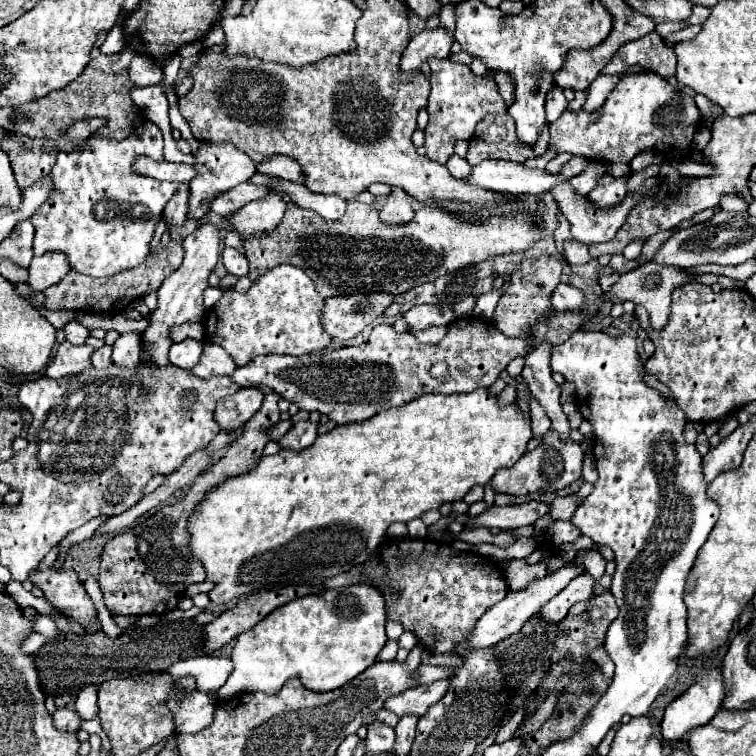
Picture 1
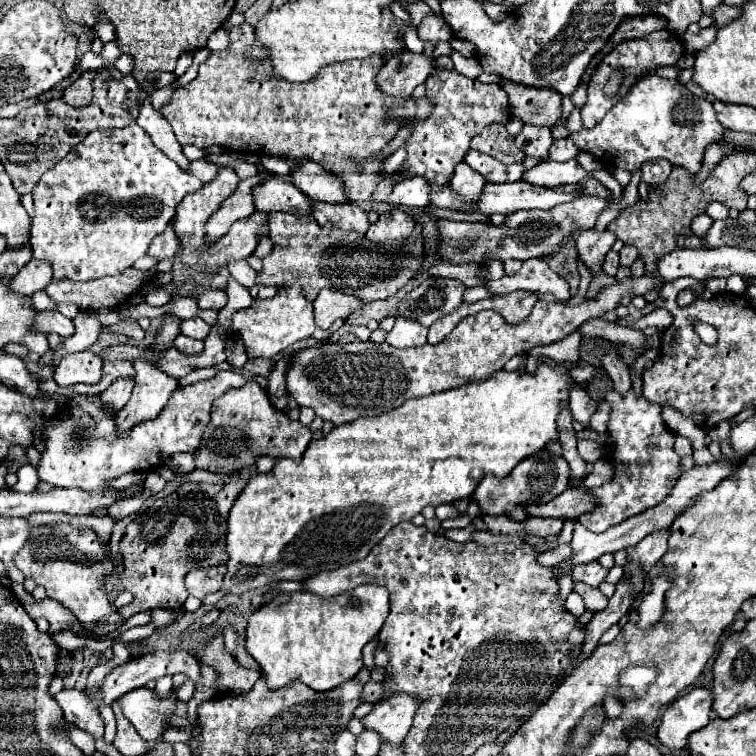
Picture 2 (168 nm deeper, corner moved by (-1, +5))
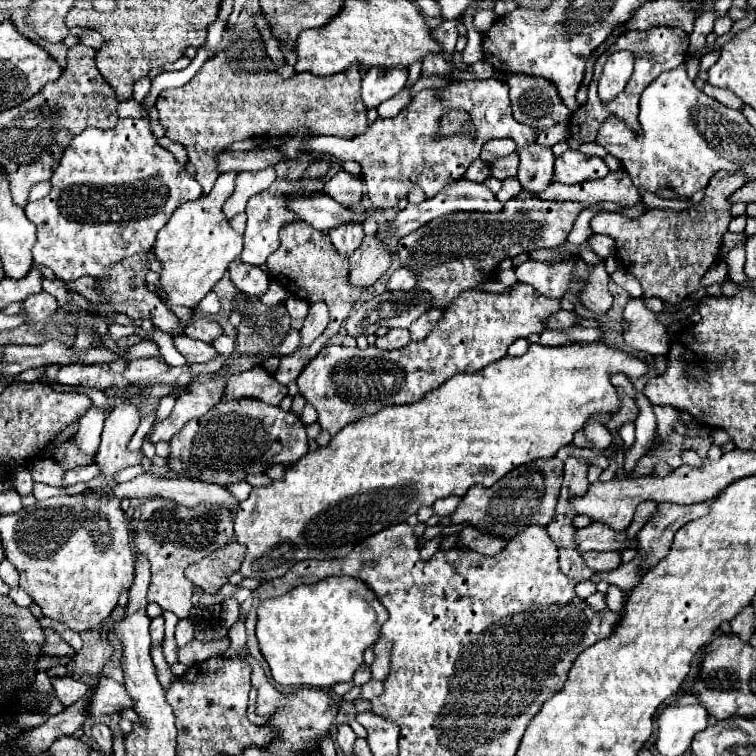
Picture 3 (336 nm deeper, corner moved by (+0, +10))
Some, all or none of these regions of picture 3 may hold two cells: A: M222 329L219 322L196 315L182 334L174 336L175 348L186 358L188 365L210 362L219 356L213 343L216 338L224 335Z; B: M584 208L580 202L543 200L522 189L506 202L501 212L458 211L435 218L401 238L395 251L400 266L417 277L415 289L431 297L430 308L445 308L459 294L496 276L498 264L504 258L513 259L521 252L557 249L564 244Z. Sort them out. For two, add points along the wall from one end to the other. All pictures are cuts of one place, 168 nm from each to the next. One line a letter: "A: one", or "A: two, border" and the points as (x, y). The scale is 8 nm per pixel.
A: two, border (182, 333), (197, 339), (212, 344)
B: one

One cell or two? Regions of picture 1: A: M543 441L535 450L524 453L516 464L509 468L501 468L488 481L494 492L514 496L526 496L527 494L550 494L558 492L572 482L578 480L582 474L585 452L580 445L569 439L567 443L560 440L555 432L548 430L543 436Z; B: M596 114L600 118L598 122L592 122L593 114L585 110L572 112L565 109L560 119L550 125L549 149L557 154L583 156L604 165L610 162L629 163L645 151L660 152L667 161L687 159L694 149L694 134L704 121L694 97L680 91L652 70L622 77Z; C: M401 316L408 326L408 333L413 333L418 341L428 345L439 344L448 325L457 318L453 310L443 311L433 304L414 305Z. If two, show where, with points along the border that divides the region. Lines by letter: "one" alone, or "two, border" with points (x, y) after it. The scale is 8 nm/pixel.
A: one
B: one
C: two, border (446, 327), (444, 325), (430, 326), (426, 329), (418, 330), (414, 334)

